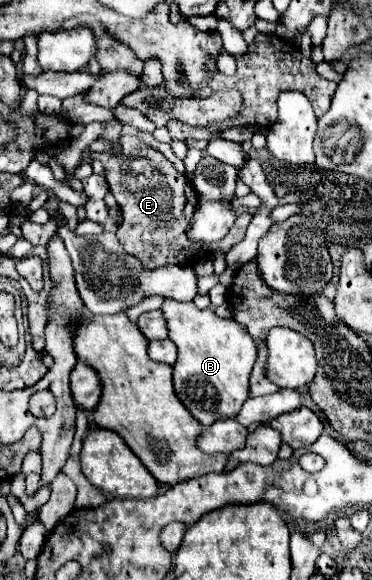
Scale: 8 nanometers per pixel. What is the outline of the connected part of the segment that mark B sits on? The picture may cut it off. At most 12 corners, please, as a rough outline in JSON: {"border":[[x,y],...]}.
{"border":[[164,299],[172,381],[204,427],[248,399],[254,339]]}

